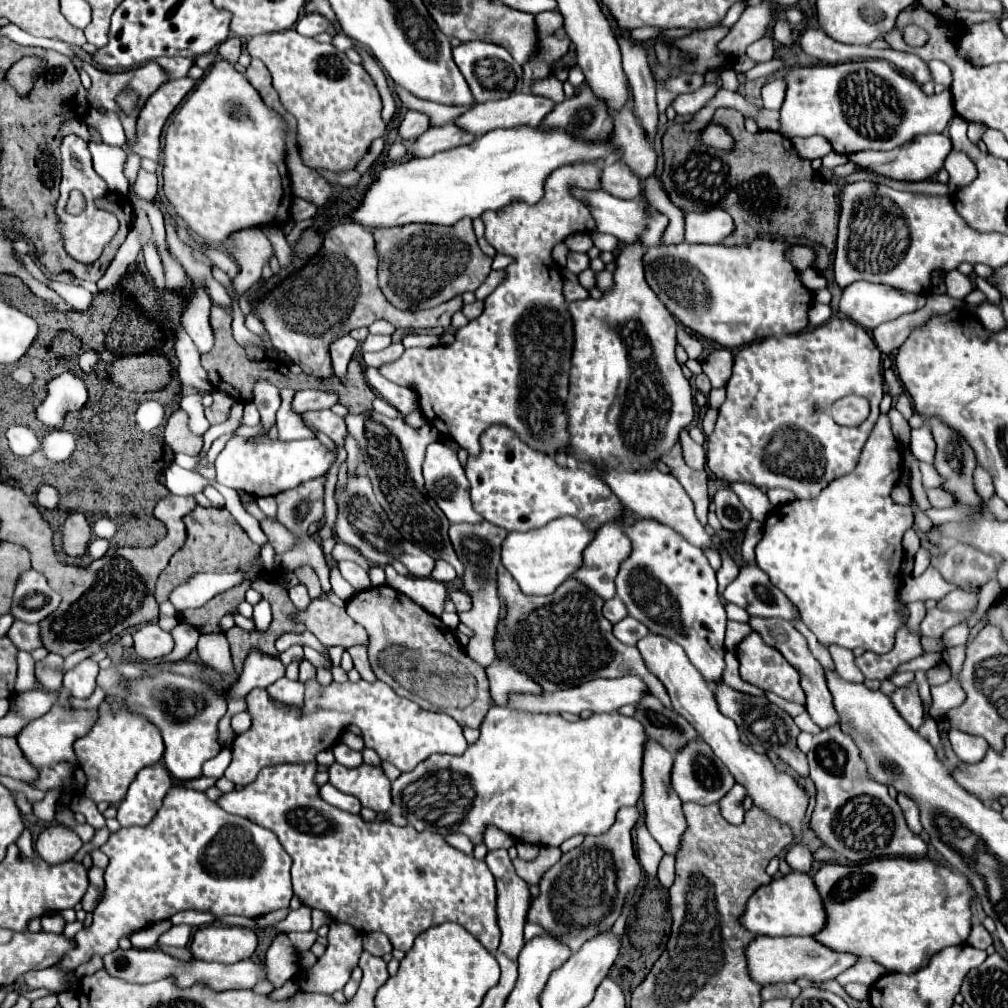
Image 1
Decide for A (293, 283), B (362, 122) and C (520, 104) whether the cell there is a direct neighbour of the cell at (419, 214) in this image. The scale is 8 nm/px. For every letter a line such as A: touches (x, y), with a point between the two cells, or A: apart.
A: touches (360, 224)
B: apart
C: touches (508, 128)

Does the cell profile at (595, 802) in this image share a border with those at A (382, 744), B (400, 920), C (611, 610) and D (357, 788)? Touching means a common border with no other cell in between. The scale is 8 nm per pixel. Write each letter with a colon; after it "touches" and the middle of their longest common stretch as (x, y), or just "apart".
A: touches (436, 753)
B: touches (421, 831)
C: apart
D: touches (391, 795)

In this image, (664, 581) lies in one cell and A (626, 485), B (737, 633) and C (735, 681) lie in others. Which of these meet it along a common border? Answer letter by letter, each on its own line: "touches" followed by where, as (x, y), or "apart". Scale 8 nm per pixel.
A: touches (672, 529)
B: touches (724, 635)
C: touches (724, 665)

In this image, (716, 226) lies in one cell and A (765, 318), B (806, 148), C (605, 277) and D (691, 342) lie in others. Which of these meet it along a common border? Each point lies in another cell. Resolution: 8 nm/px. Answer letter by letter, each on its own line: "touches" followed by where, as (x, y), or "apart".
A: touches (702, 243)
B: apart
C: apart
D: apart

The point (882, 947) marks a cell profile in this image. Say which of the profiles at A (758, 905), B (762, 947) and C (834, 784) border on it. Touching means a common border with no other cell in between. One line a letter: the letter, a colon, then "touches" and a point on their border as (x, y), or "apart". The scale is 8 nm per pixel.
A: touches (822, 904)
B: touches (833, 949)
C: touches (886, 856)

